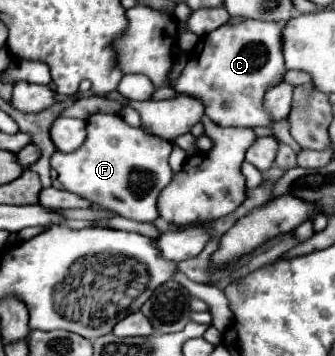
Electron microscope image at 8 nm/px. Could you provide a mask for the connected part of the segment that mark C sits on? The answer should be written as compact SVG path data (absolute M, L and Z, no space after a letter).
M255 19L243 21L239 25L221 25L203 37L203 55L199 39L197 47L193 49L193 57L189 57L175 83L175 91L201 99L207 117L217 125L271 125L271 119L263 109L263 93L283 81L283 27L285 23Z

